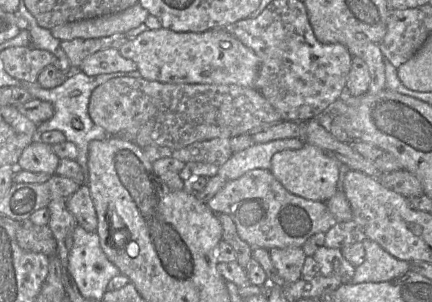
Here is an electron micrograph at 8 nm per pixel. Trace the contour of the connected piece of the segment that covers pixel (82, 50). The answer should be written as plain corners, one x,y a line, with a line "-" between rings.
115,33
101,38
64,40
60,47
67,54
72,70
78,70
87,56
108,48
119,49
128,39
125,33

